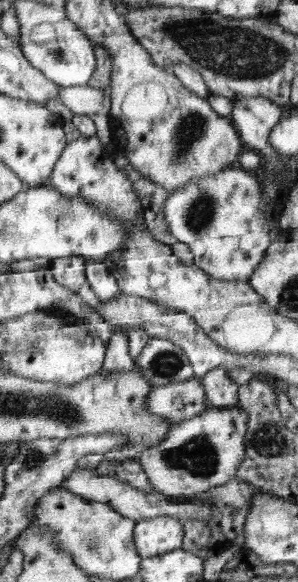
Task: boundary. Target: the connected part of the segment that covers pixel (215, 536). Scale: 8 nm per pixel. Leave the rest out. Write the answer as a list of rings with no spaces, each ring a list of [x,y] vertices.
[[[236,477],[229,480],[225,485],[213,487],[206,493],[201,493],[196,497],[196,502],[195,498],[191,502],[183,498],[181,500],[167,498],[171,502],[208,504],[212,508],[213,516],[211,516],[211,520],[205,521],[205,518],[201,518],[201,520],[189,520],[185,522],[185,539],[182,548],[185,551],[201,556],[203,560],[207,560],[210,557],[221,555],[225,548],[238,549],[245,546],[244,522],[241,521],[251,513],[252,497],[257,493],[258,487],[256,485]]]

